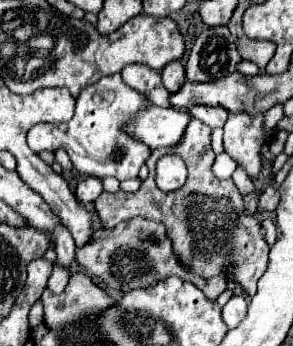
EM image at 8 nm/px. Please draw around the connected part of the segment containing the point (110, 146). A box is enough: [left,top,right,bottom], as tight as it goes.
[28,75,150,179]

